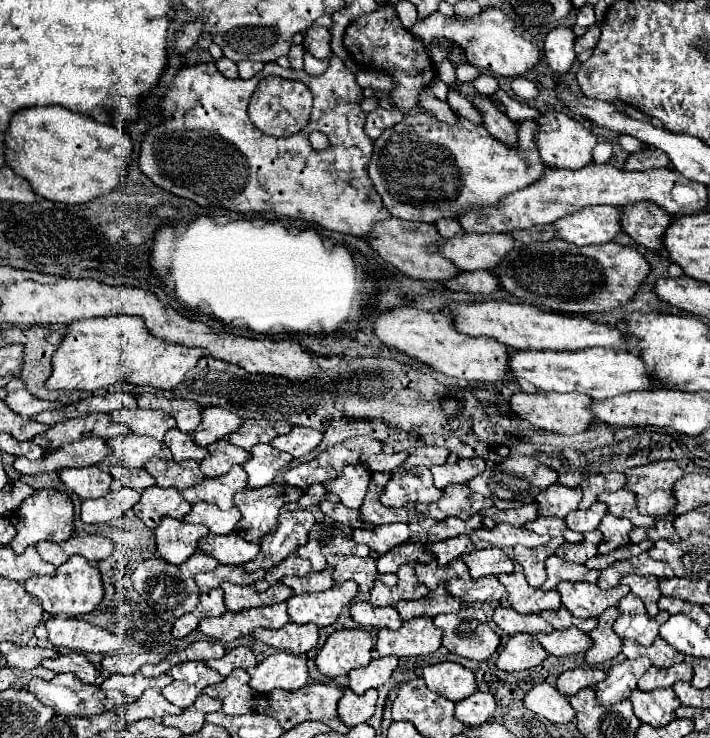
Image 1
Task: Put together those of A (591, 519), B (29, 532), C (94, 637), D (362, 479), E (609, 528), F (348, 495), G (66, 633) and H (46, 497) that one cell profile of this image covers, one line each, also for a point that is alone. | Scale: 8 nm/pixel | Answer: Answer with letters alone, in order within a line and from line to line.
A
B H
C G
D F
E

